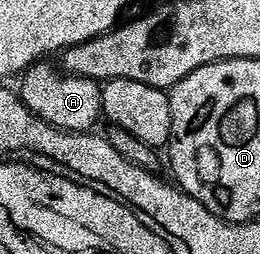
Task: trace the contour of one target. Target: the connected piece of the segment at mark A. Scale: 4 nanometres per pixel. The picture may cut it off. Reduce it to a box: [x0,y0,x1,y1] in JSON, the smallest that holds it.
[20,60,102,134]

